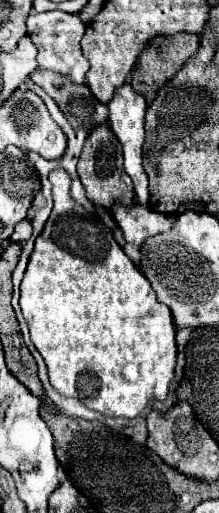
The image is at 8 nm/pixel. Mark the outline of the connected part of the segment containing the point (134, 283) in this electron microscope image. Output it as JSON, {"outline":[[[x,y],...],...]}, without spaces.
{"outline":[[[52,170],[50,182],[54,208],[36,238],[20,284],[20,308],[28,322],[30,338],[48,366],[50,384],[62,396],[78,398],[86,408],[104,416],[136,418],[150,398],[164,400],[168,396],[176,366],[172,314],[168,306],[156,302],[148,280],[118,246],[112,230],[70,196],[72,178],[64,170]]]}

